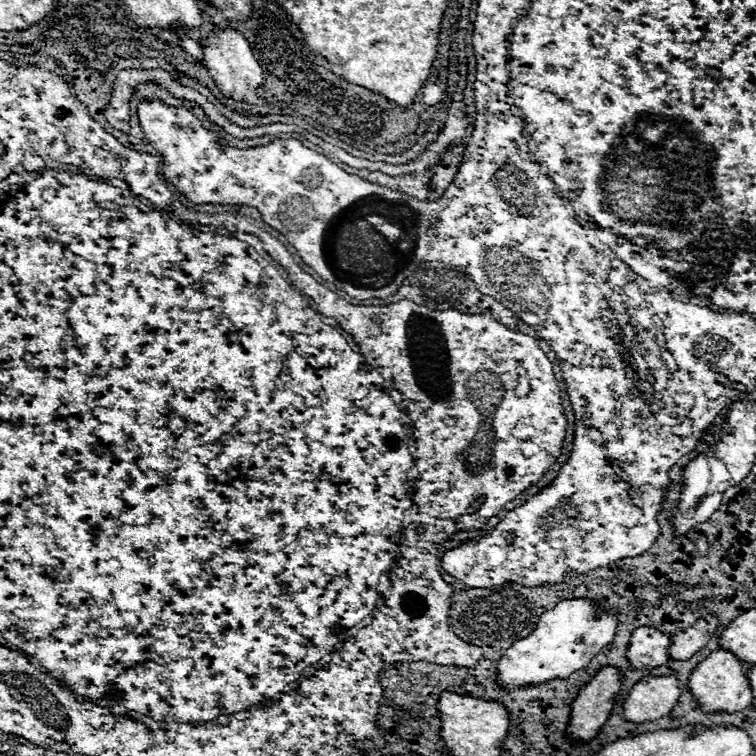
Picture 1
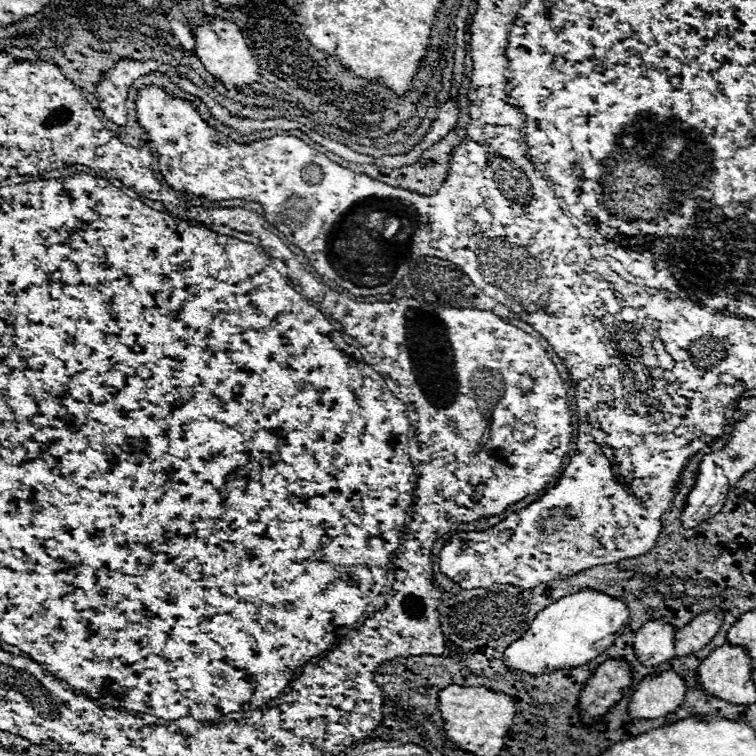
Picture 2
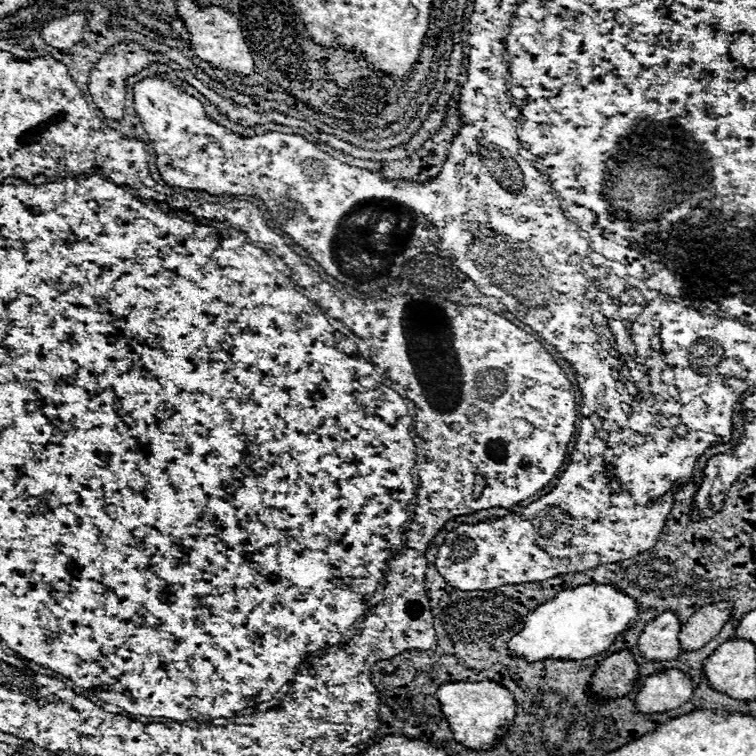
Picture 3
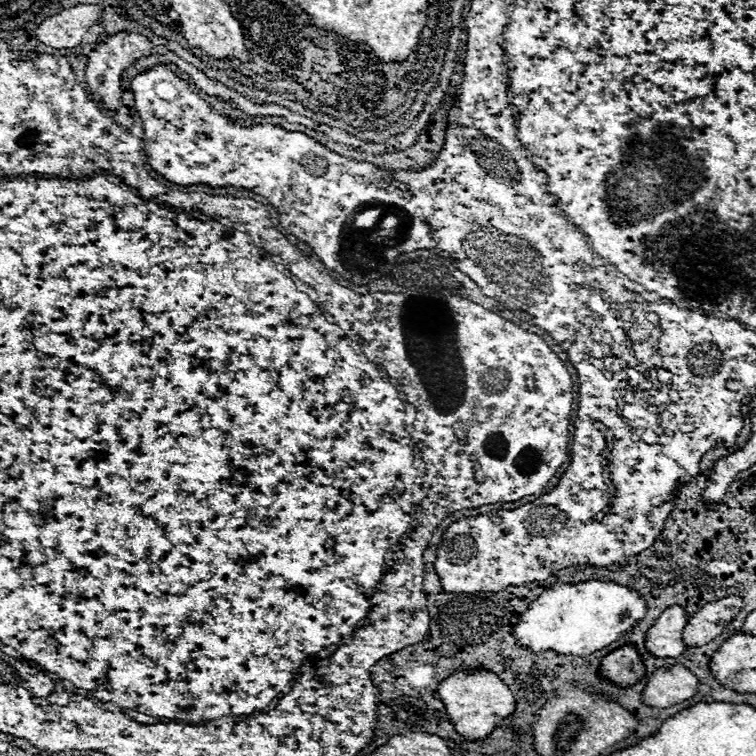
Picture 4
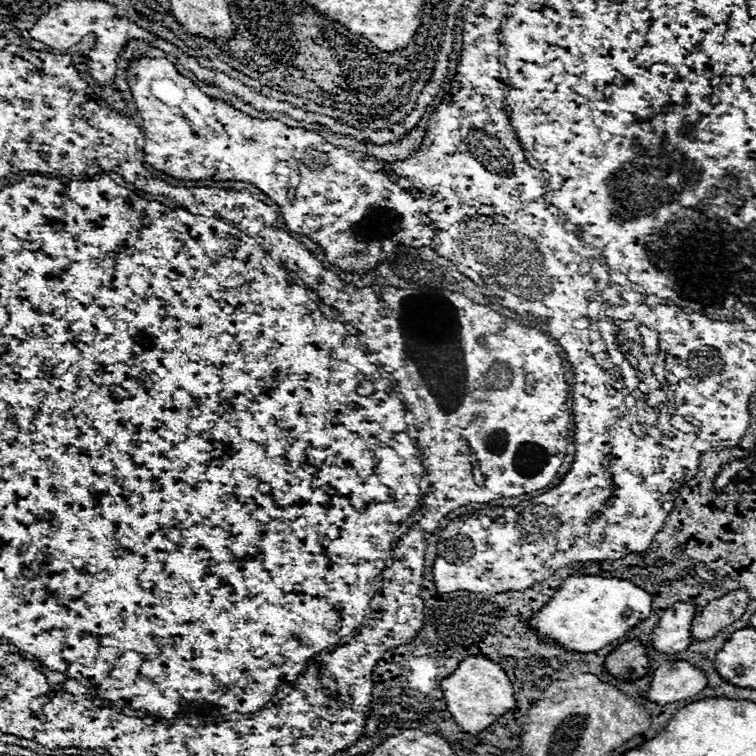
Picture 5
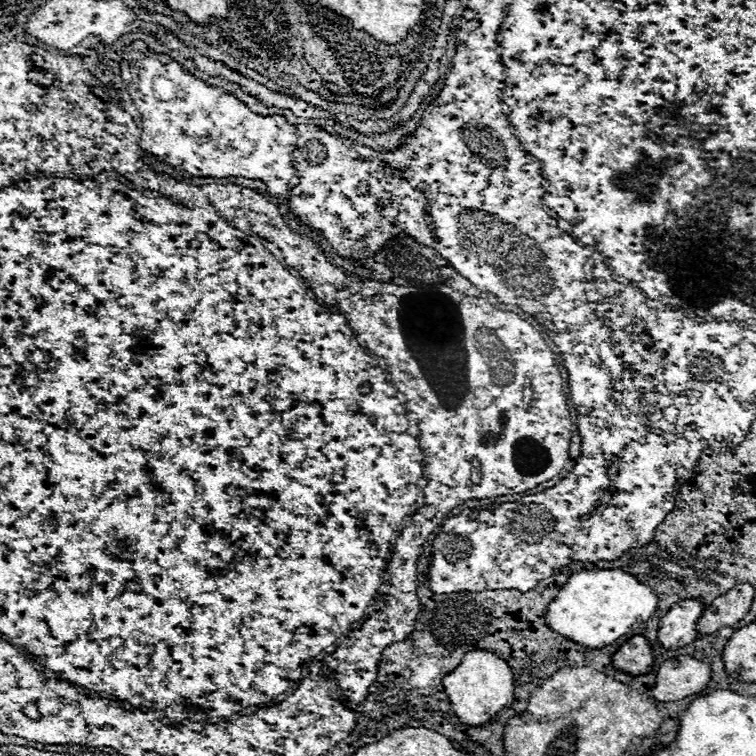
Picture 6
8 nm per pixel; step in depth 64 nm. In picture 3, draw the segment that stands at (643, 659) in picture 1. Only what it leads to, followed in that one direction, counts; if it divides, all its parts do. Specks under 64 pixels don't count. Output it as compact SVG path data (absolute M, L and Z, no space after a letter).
M672 610L662 612L656 620L652 620L644 632L640 634L640 652L644 658L660 662L660 660L672 660L682 654L678 634L682 630L682 624L678 616Z

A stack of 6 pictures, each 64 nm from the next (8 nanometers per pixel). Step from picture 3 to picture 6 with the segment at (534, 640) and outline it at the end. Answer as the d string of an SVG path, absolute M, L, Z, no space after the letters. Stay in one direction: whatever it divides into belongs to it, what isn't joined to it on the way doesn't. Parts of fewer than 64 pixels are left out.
M614 568L614 570L582 570L582 572L576 572L570 576L570 580L564 584L560 594L556 596L556 600L548 606L546 624L554 632L558 632L578 644L584 644L586 648L604 648L604 646L616 642L620 636L628 634L634 626L650 620L654 616L656 608L658 608L656 592L650 586L638 582L632 574L618 570L618 568Z

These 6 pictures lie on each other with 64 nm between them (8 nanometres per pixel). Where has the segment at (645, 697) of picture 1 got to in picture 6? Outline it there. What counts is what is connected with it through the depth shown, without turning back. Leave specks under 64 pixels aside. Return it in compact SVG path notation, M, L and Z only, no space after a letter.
M676 656L660 664L656 672L656 684L652 688L652 698L670 702L698 694L706 688L710 676L712 670L706 662L692 656Z

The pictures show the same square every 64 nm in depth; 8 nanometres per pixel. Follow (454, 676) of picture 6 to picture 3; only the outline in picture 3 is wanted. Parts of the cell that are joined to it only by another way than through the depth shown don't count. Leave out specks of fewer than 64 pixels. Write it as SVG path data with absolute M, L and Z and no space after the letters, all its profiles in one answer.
M482 680L482 682L446 682L436 692L444 718L448 720L454 738L468 748L492 748L496 738L504 734L504 728L512 724L516 716L516 702L502 684L494 680Z

